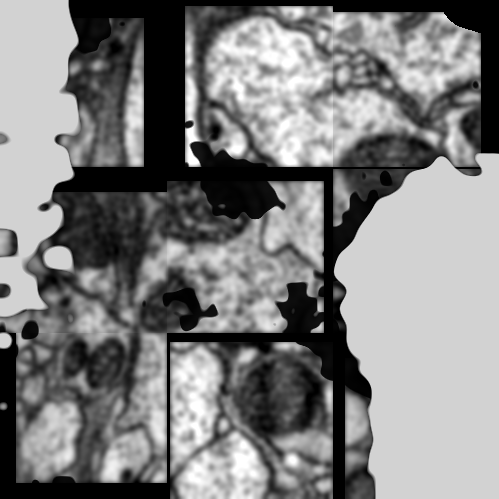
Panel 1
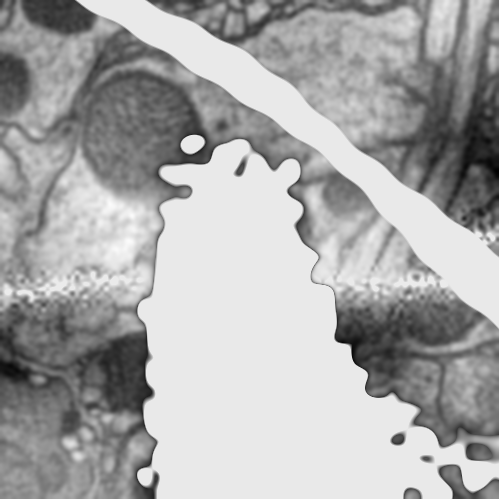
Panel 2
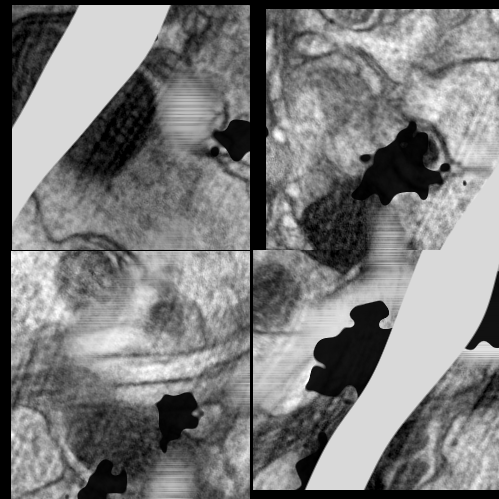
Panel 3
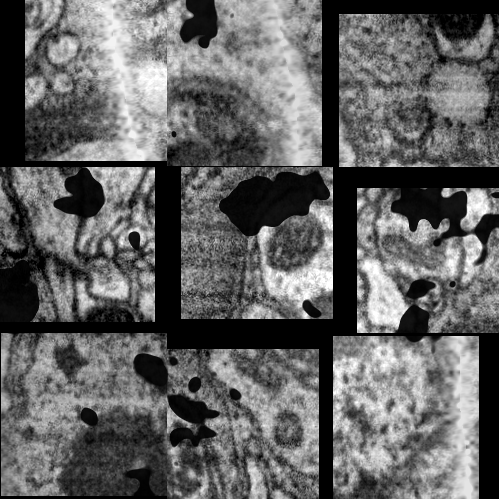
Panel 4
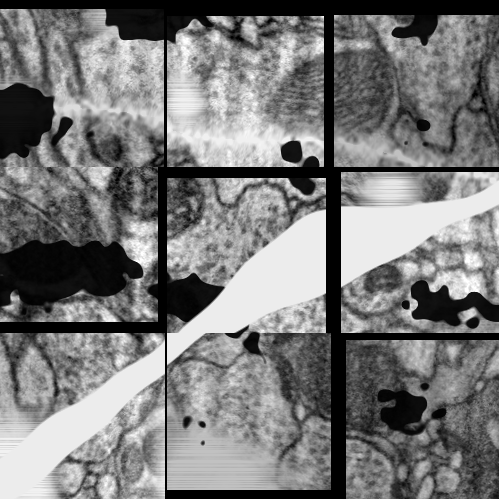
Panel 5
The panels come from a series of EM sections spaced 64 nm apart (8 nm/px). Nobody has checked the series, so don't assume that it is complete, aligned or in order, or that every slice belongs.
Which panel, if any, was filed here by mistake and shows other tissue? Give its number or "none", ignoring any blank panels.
4

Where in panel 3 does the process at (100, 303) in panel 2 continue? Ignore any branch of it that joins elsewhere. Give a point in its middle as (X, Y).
(357, 150)

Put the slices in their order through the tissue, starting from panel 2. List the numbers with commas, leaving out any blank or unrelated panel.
2, 3, 5, 1

